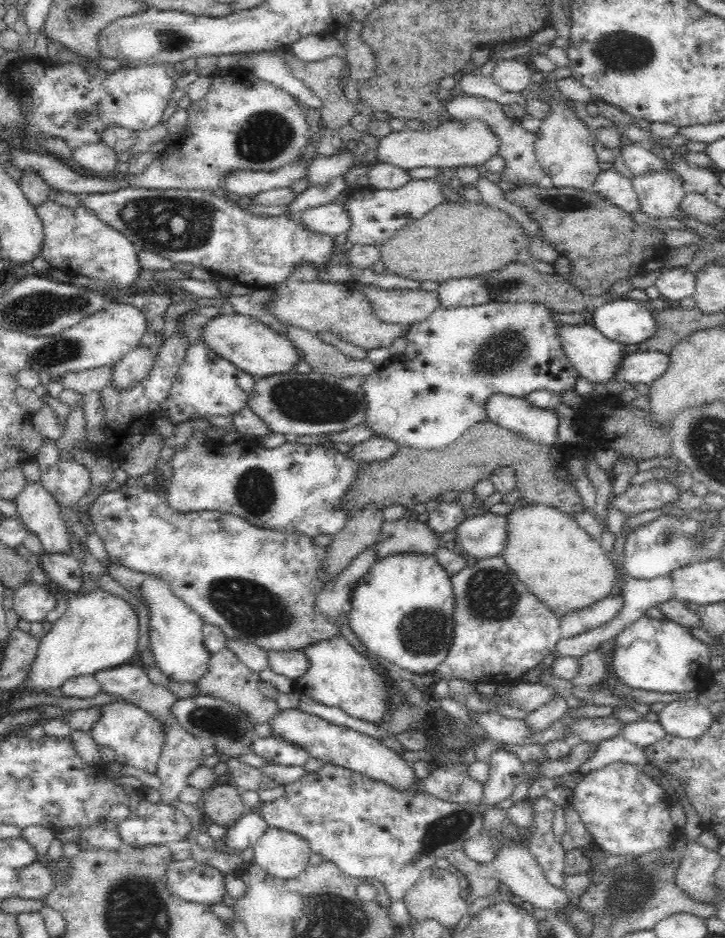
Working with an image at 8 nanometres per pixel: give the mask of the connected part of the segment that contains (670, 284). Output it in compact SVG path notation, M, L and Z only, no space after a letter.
M677 267L662 271L656 281L660 298L671 300L675 305L683 298L693 296L695 293L696 275L686 270L685 267Z

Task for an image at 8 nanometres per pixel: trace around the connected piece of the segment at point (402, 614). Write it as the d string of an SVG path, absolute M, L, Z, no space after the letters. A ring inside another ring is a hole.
M396 553L378 559L354 586L347 607L348 626L375 658L384 657L392 664L411 671L417 680L428 679L448 656L448 650L452 646L455 605L451 575L448 575L448 571L444 571L436 555Z

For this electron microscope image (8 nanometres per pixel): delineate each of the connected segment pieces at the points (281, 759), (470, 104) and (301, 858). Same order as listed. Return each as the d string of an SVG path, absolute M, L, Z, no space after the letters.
M272 737L256 740L252 752L265 758L268 763L284 766L304 766L311 758L306 749Z
M460 94L448 99L445 105L445 117L463 122L480 120L490 126L490 129L497 135L496 137L500 139L500 148L498 148L496 155L502 157L506 163L504 172L500 172L502 180L518 182L518 184L537 185L545 175L535 155L536 135L522 128L519 119L508 118L502 110L502 104L482 96Z
M267 827L254 850L254 862L281 879L297 877L309 865L312 854L304 837L276 827Z

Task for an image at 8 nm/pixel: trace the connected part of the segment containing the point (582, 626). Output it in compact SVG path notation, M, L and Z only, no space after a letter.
M622 595L608 596L583 610L564 614L560 619L561 638L574 638L588 632L612 618L616 618L625 604Z

